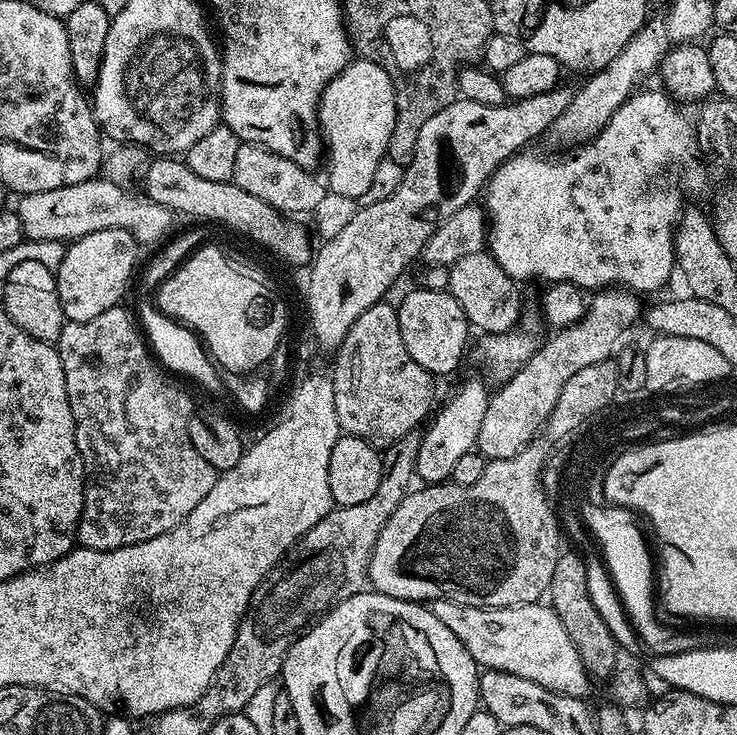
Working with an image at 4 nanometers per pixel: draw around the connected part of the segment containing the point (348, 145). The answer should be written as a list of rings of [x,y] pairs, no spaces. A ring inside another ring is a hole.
[[[371,58],[353,59],[324,87],[320,95],[318,119],[322,140],[326,145],[326,164],[328,160],[327,187],[333,197],[345,196],[348,200],[359,201],[366,190],[370,190],[370,182],[374,182],[374,170],[378,170],[380,163],[388,156],[390,134],[394,134],[396,91],[390,74]]]

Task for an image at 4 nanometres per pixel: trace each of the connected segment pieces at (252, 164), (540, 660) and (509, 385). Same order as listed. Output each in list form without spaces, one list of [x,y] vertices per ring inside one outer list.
[[[241,142],[238,146],[238,155],[234,158],[234,174],[231,183],[237,184],[246,194],[254,194],[254,198],[262,198],[270,206],[285,214],[296,214],[292,212],[312,212],[324,204],[324,199],[329,199],[330,192],[325,181],[316,177],[315,171],[298,166],[298,162],[290,162],[290,158],[282,158],[282,154],[274,154],[257,144],[246,144]]]
[[[433,600],[430,607],[434,618],[466,646],[470,658],[481,669],[489,672],[518,674],[518,678],[530,678],[538,686],[546,686],[567,696],[587,697],[590,677],[570,642],[558,614],[544,602],[519,604],[505,608],[479,608],[449,600]]]
[[[619,286],[599,289],[596,296],[587,301],[586,307],[579,320],[571,323],[566,328],[553,331],[552,337],[545,339],[539,350],[514,374],[505,384],[499,385],[489,395],[488,405],[486,406],[486,418],[482,418],[482,430],[478,430],[476,448],[481,456],[488,460],[501,460],[521,452],[527,444],[533,443],[537,439],[536,435],[542,432],[547,425],[548,419],[552,416],[554,402],[558,402],[558,394],[562,394],[562,386],[570,382],[570,378],[582,366],[594,366],[594,362],[602,362],[609,359],[617,351],[618,343],[616,339],[631,326],[635,320],[639,321],[642,316],[640,308],[641,297],[635,292]]]

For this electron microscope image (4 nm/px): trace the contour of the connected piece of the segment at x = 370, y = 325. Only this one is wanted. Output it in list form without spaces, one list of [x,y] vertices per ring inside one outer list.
[[[381,302],[367,308],[358,322],[350,326],[334,356],[336,365],[330,369],[330,375],[341,433],[367,440],[383,450],[406,434],[417,431],[429,419],[434,408],[434,377],[410,358],[410,350],[406,350],[406,342],[402,342],[398,314],[393,305]]]

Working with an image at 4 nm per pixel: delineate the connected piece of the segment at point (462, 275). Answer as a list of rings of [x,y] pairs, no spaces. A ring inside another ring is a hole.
[[[487,251],[478,254],[466,254],[466,258],[458,258],[448,268],[447,291],[462,306],[469,325],[473,329],[481,328],[481,333],[507,332],[517,323],[520,308],[520,292],[517,281],[511,280],[498,266],[498,262]]]

